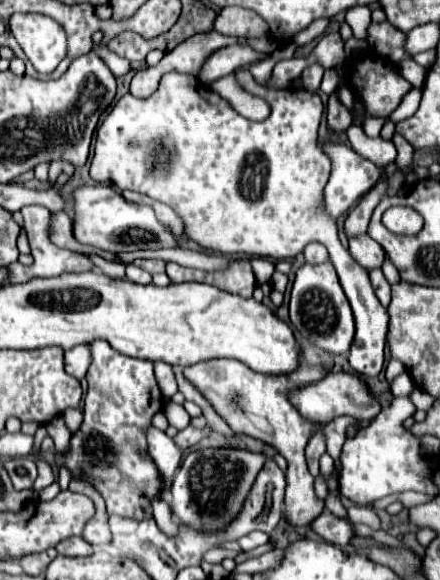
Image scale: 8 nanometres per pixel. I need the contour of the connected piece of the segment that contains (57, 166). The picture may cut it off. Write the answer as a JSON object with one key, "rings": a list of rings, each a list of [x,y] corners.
{"rings":[[[54,160],[54,162],[50,164],[50,176],[48,176],[48,182],[54,184],[60,172],[66,172],[68,176],[72,176],[72,174],[74,174],[74,166],[70,164],[70,162],[64,162],[64,160]]]}

